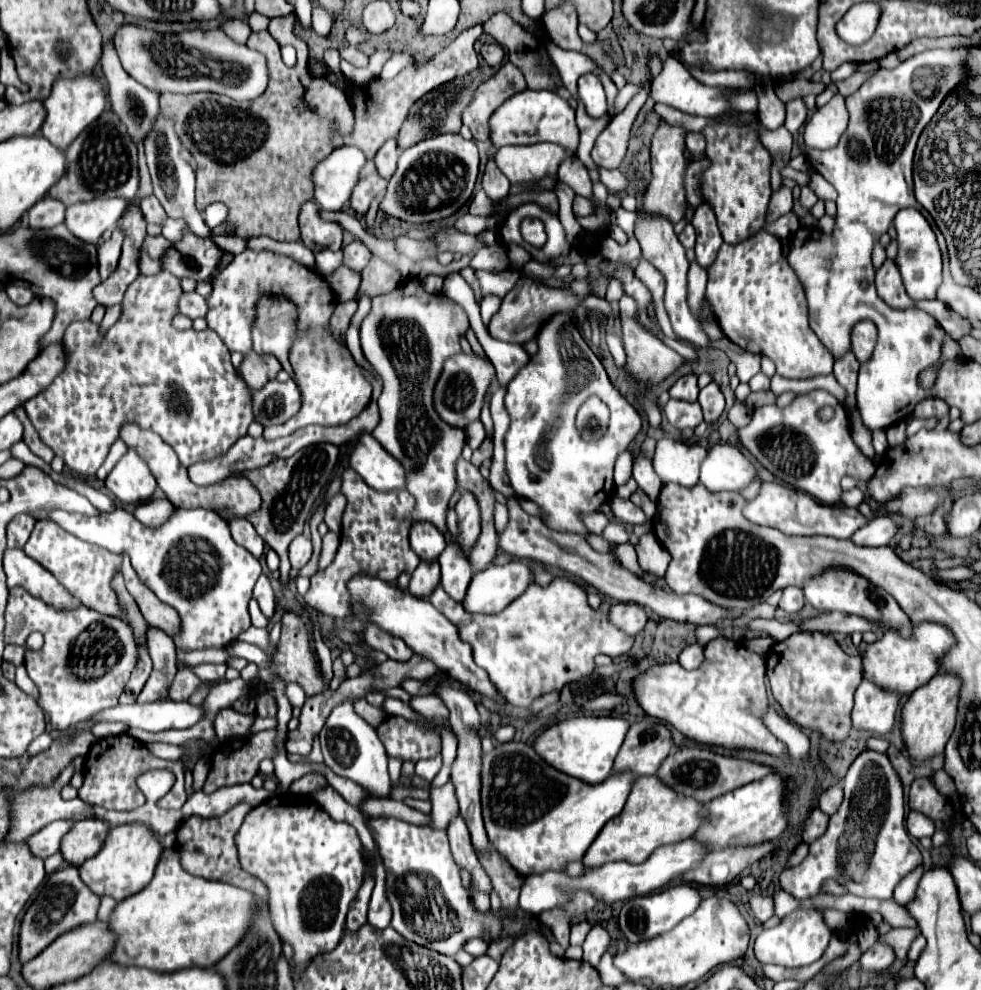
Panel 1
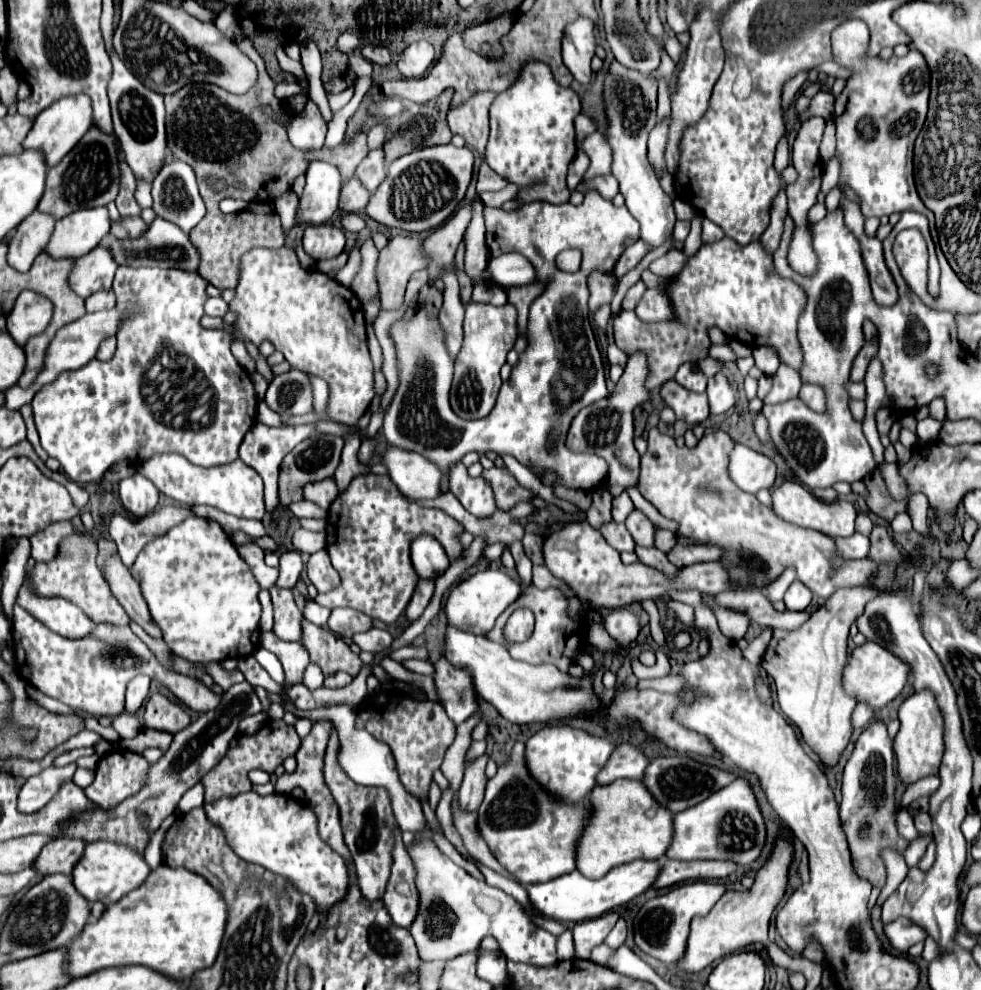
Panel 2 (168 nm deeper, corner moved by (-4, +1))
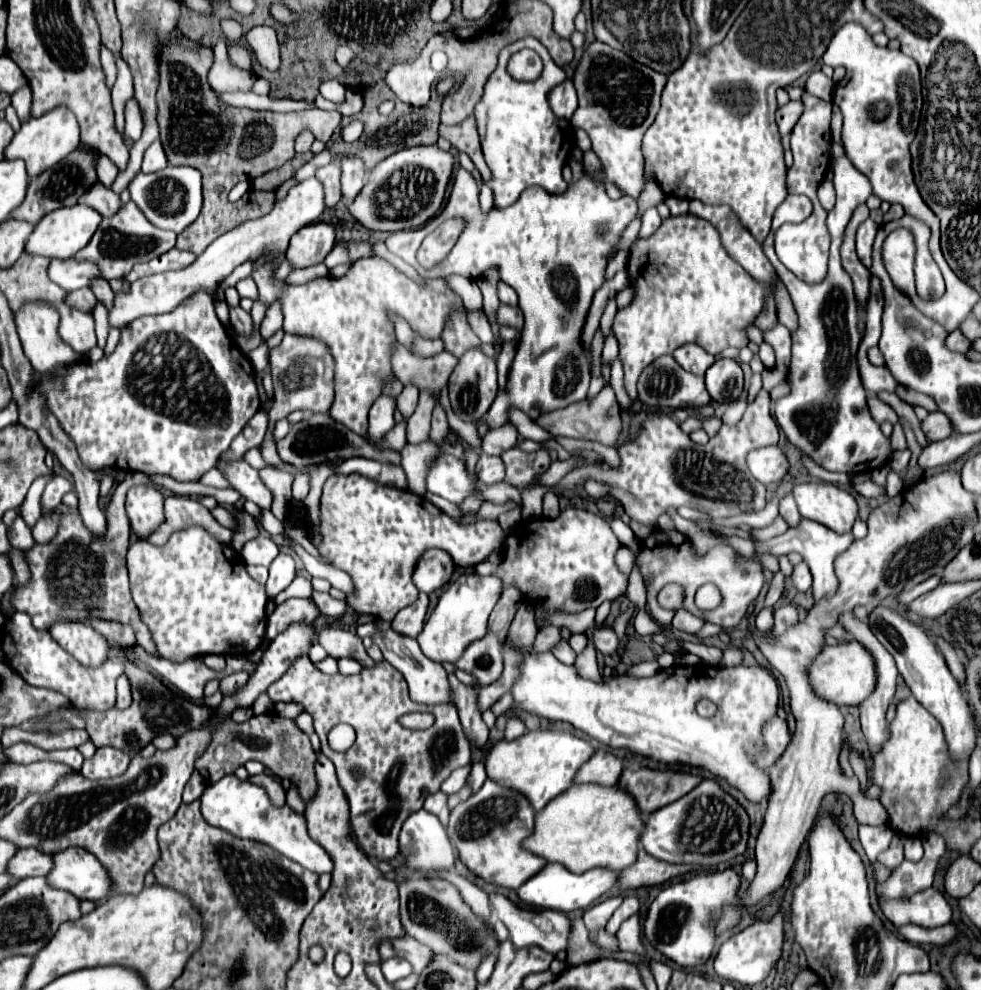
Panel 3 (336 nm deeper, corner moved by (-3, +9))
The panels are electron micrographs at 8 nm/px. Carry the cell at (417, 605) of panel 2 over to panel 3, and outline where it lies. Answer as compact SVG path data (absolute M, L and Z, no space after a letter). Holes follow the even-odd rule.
M420 594L418 600L410 606L406 606L404 610L400 610L396 614L396 618L392 620L392 630L408 636L408 638L416 638L424 626L424 616L426 616L426 608L428 608L428 596Z

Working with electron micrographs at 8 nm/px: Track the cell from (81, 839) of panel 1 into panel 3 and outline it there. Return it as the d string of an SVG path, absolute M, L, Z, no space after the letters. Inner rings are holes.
M24 848L14 854L8 862L6 872L12 874L14 880L24 880L30 876L46 876L52 866L52 856L46 856L34 848Z

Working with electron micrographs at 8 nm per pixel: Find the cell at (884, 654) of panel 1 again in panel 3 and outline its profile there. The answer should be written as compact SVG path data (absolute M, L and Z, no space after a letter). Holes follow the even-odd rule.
M856 640L842 642L836 646L824 646L808 668L808 682L818 698L828 700L836 706L856 706L874 690L876 684L874 660L866 652L866 648Z

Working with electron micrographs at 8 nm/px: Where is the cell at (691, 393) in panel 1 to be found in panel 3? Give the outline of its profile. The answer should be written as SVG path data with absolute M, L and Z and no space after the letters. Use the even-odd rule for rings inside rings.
M684 344L680 348L674 350L672 354L678 364L682 368L686 368L688 372L694 372L696 376L704 376L704 372L714 364L714 356L708 354L704 348L700 348L698 344Z

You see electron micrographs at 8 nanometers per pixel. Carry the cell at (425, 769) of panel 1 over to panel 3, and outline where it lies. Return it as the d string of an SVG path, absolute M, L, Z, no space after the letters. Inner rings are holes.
M470 766L454 770L454 772L448 776L448 780L442 784L442 788L440 788L440 790L442 790L442 792L446 792L446 794L456 794L456 792L464 786L464 782L466 782L468 774L470 774Z

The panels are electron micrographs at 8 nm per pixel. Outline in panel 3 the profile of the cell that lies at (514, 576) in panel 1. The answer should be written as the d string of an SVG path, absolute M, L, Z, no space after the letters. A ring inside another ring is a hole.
M476 574L460 576L454 584L448 586L448 590L442 592L438 606L434 608L434 612L424 624L424 630L416 638L420 650L438 664L444 662L454 664L470 642L486 634L488 616L500 598L500 590L502 590L502 582L496 576L476 576Z

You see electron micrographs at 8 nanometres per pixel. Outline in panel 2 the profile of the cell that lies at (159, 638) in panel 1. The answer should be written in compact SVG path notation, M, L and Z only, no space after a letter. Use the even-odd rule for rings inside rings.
M115 556L107 562L107 576L105 580L111 584L111 592L115 592L115 598L119 604L123 604L125 612L129 614L131 620L135 620L149 636L153 638L163 638L163 632L155 622L151 620L149 606L143 600L143 594L139 590L139 582L131 576L131 572L123 566L121 558Z

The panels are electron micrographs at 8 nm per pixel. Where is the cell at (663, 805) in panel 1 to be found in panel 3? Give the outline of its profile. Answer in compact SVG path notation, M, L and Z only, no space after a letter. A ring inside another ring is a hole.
M574 784L536 814L534 832L522 842L522 848L546 862L558 862L576 874L590 868L620 872L634 864L640 832L642 816L630 794L616 786L606 788L598 784Z

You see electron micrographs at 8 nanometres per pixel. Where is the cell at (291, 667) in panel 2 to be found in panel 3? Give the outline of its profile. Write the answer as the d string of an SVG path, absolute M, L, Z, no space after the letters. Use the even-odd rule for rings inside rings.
M302 656L288 668L288 672L280 680L270 684L270 688L266 692L274 702L294 700L294 702L304 704L306 712L314 718L314 728L316 728L316 734L322 742L322 752L336 766L338 782L340 782L342 790L346 792L346 798L350 804L350 824L356 832L358 844L368 856L374 856L378 860L390 860L398 854L398 832L400 832L402 822L414 810L422 808L428 794L438 792L442 780L446 780L452 770L456 770L460 766L468 766L472 760L472 746L470 746L470 740L460 724L456 706L454 704L436 704L436 706L414 704L406 692L404 676L386 660L376 662L372 668L362 668L362 672L356 676L342 676L342 674L326 676L312 666L308 656ZM406 712L430 712L436 716L436 722L428 730L422 730L422 732L406 730L404 726L398 724L398 718ZM340 722L350 724L356 730L356 742L344 754L334 752L326 740L328 732ZM352 766L362 768L362 778L350 776Z

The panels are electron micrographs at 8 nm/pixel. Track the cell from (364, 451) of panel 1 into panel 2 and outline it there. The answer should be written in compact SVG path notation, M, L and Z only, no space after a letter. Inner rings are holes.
M389 446L379 454L379 458L387 468L391 482L407 498L425 500L441 496L439 492L441 472L439 468L435 468L435 464L423 460L423 456L415 456L413 452Z

